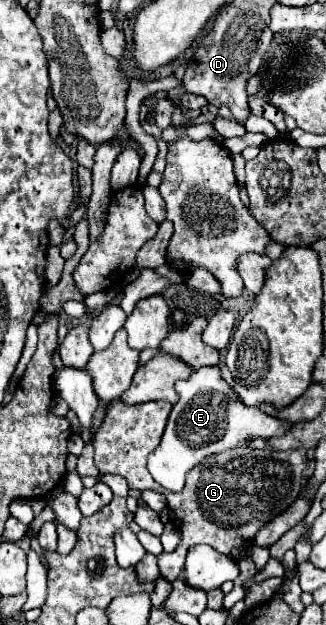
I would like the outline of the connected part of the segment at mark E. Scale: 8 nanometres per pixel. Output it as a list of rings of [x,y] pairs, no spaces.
[[[217,366],[199,368],[189,376],[189,380],[177,382],[175,390],[179,394],[179,402],[173,406],[161,444],[155,448],[153,454],[149,454],[147,464],[151,476],[163,488],[173,492],[183,490],[185,476],[191,472],[191,468],[203,464],[205,458],[231,448],[249,446],[249,440],[253,438],[283,436],[293,428],[293,422],[289,420],[263,414],[259,412],[259,408],[247,408],[239,400],[235,402],[235,396],[229,384],[221,378]]]

